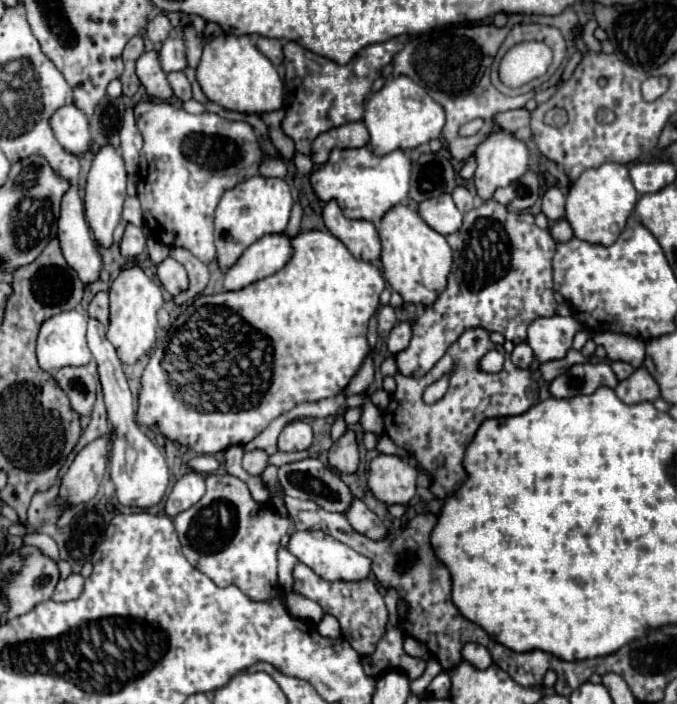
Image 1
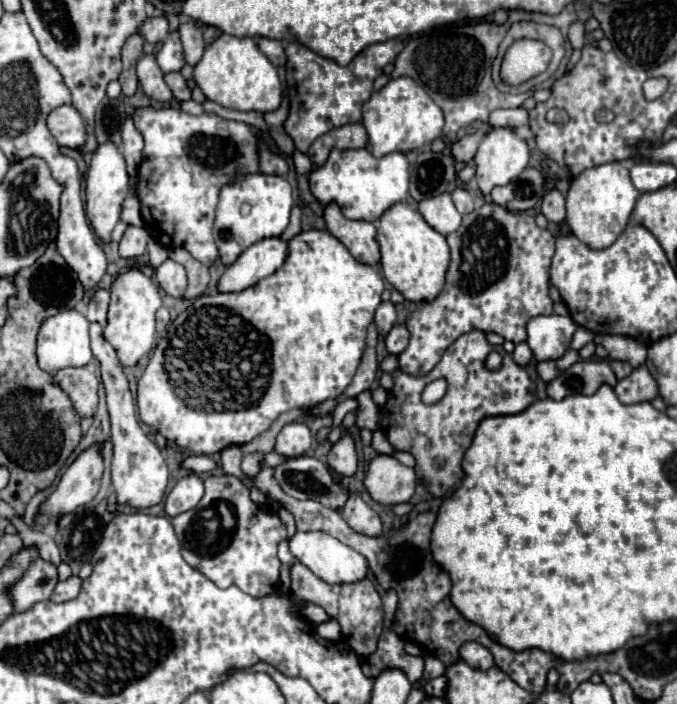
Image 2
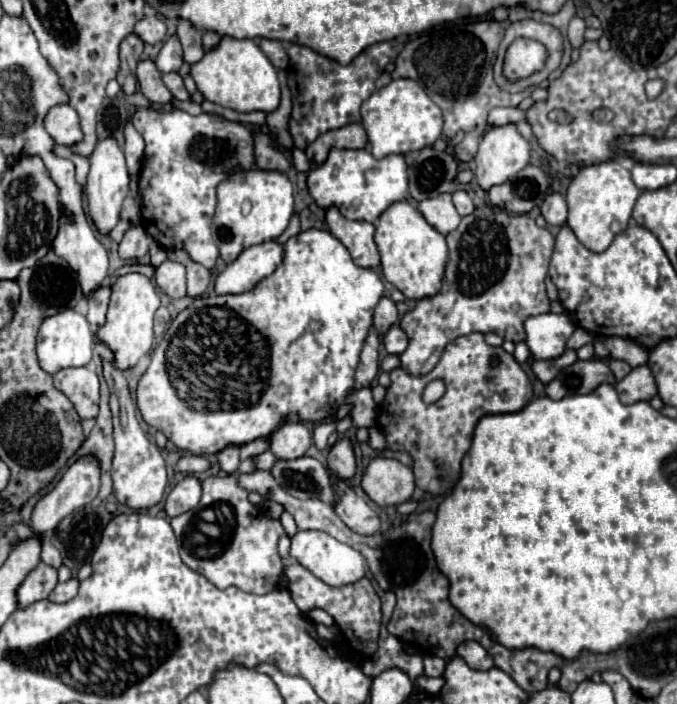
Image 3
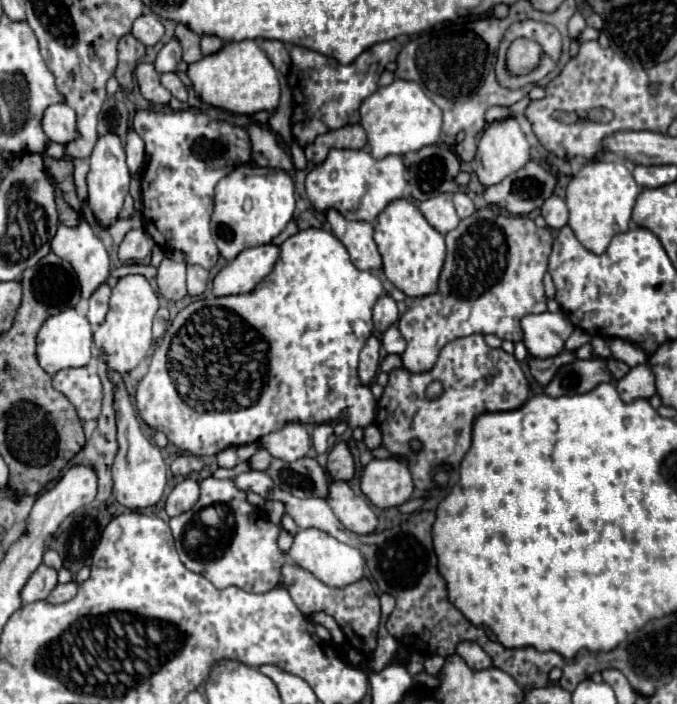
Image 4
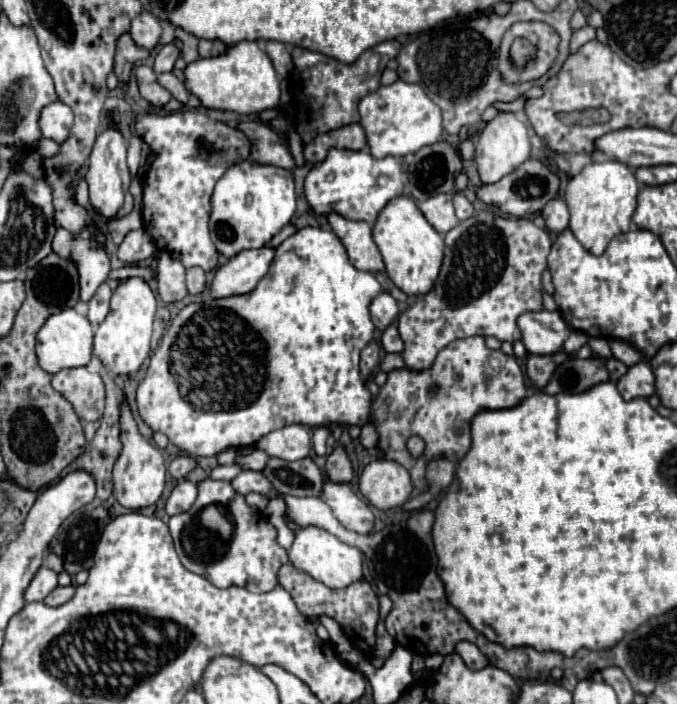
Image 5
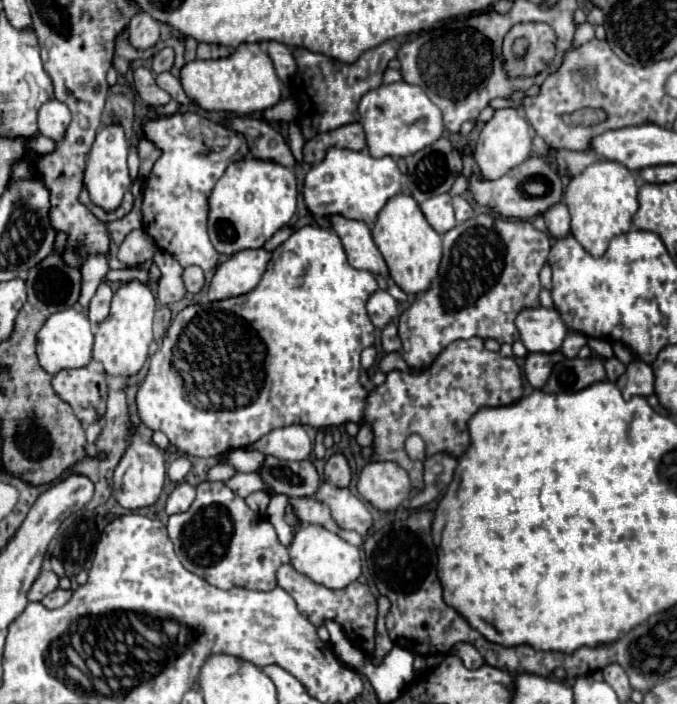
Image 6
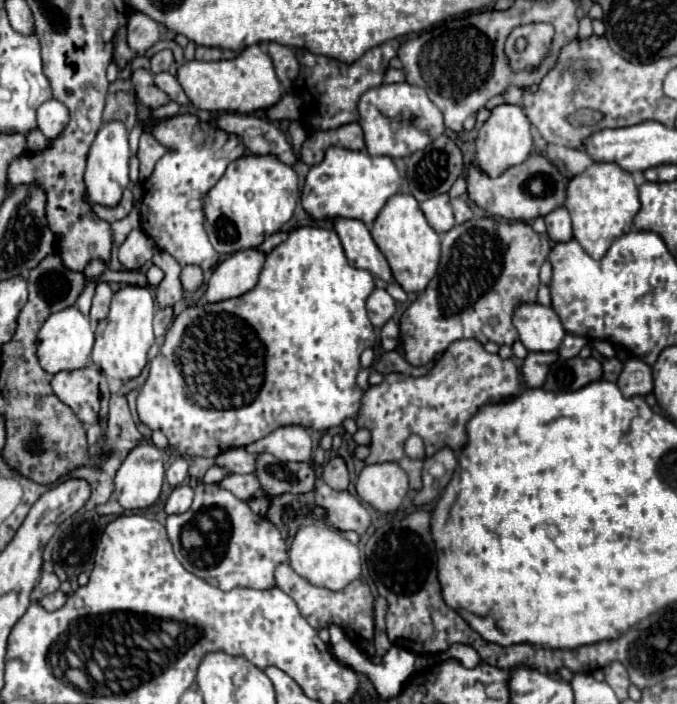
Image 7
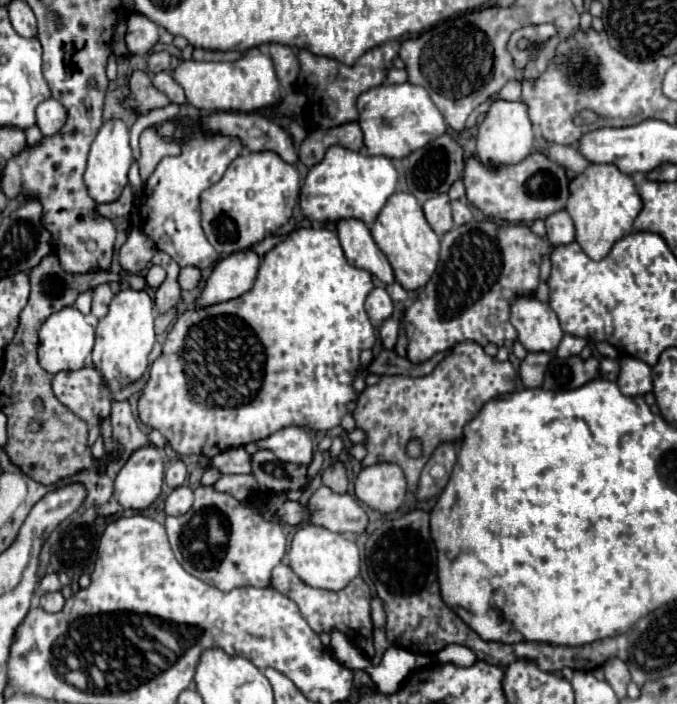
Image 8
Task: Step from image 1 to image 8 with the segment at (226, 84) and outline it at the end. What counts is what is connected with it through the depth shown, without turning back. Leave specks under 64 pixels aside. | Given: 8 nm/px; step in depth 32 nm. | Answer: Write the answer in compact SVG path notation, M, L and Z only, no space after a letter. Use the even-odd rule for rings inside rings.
M250 48L234 62L180 62L172 76L184 88L188 102L208 112L254 112L280 100L280 84L272 60L258 48Z

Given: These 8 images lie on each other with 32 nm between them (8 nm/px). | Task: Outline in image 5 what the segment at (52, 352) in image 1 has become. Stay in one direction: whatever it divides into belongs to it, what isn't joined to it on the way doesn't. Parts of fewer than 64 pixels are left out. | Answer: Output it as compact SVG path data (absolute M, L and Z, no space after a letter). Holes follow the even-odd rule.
M66 308L58 314L52 314L38 332L36 354L38 354L40 366L48 374L56 374L64 368L86 366L92 358L92 326L90 326L88 318L78 314L74 308Z

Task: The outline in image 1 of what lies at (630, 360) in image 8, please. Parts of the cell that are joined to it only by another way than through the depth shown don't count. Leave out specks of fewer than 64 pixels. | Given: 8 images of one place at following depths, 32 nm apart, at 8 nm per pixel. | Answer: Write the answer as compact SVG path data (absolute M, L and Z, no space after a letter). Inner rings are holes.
M644 366L638 368L630 378L618 382L614 392L624 404L654 402L660 396L660 388L658 388L656 380L648 374L648 370Z

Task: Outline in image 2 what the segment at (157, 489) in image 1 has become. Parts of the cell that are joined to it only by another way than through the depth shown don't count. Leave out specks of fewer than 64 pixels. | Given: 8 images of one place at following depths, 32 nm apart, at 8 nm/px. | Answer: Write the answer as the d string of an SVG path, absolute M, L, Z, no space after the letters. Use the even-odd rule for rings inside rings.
M92 322L90 324L90 348L94 358L100 362L102 382L106 390L106 406L110 412L110 424L112 424L112 444L114 444L114 456L112 456L112 484L118 496L118 502L132 508L150 508L156 506L168 486L168 466L160 452L160 448L142 432L140 422L136 418L134 400L128 388L128 378L122 370L122 364L116 358L114 348L104 340L102 326Z

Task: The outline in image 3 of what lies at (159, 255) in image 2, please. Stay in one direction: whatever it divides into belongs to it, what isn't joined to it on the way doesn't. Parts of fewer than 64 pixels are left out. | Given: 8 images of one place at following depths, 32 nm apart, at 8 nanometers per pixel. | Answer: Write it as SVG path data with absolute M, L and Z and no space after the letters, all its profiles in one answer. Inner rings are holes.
M152 242L152 246L150 246L150 258L152 258L152 266L154 268L158 268L166 258L168 258L168 254L166 254L166 250L164 248L160 248L160 244L156 244L156 242Z

